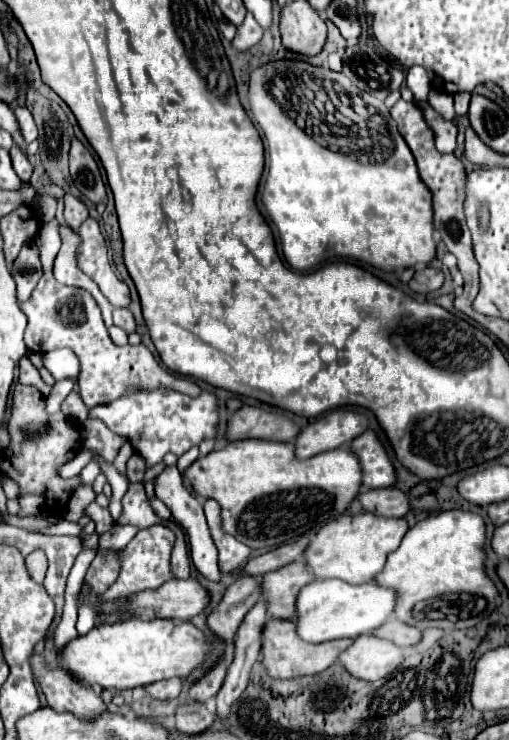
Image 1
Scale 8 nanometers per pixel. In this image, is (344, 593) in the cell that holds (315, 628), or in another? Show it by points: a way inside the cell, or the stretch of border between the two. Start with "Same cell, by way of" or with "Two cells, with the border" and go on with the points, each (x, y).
Same cell, by way of (327, 609)

